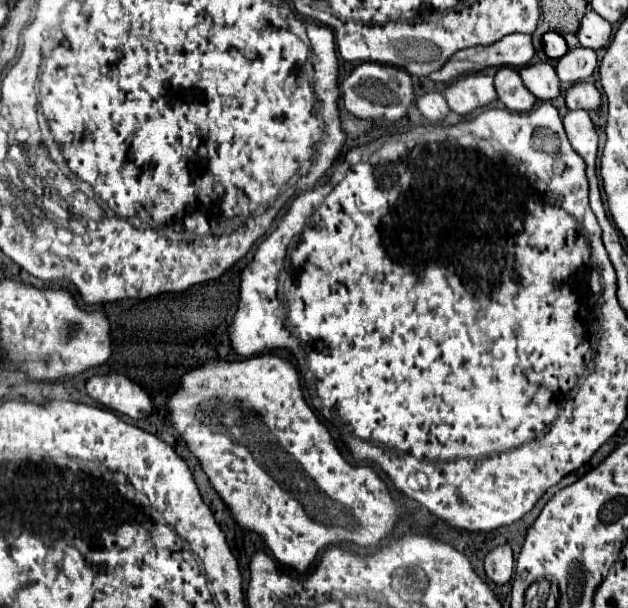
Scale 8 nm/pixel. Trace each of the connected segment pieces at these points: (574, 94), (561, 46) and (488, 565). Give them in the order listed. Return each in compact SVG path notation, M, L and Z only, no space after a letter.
M575 82L565 92L565 104L569 110L599 110L601 92L591 82Z
M547 32L547 34L543 34L543 50L549 58L557 60L563 54L567 54L567 42L557 32Z
M497 546L485 556L485 572L495 584L505 584L513 576L513 552L511 546Z

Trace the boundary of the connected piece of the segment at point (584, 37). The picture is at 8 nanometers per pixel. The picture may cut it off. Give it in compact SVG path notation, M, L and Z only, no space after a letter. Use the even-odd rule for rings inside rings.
M587 12L581 18L581 28L579 28L581 46L599 50L609 44L609 36L611 36L611 24L605 18L601 18L599 14Z

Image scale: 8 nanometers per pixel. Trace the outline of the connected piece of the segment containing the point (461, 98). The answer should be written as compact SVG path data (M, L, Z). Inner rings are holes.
M469 74L469 76L453 80L445 88L443 96L445 96L445 100L453 112L465 116L465 114L469 114L481 106L491 104L497 98L493 88L495 86L493 86L491 76Z

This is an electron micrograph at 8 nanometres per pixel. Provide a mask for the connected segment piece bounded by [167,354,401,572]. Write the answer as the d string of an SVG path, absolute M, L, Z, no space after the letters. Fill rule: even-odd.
M263 354L239 362L217 360L189 370L181 378L181 386L171 396L167 408L169 420L199 458L235 522L241 528L257 532L273 556L297 572L305 572L323 546L335 542L353 542L363 548L375 546L391 534L401 516L401 508L373 468L345 462L327 428L305 404L297 370L281 356Z

